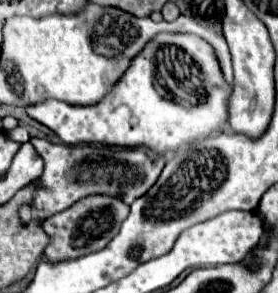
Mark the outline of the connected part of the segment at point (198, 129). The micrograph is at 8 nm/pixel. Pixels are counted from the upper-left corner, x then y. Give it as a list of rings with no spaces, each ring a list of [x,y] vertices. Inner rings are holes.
[[[159,33],[155,39],[137,55],[125,75],[117,81],[113,93],[109,93],[101,103],[91,107],[75,107],[67,105],[63,101],[47,99],[43,103],[37,103],[33,107],[27,107],[25,111],[35,121],[47,125],[53,129],[59,139],[67,145],[75,143],[103,143],[103,145],[117,145],[117,147],[147,147],[157,155],[173,155],[179,145],[193,145],[199,139],[209,137],[211,133],[217,133],[223,123],[229,119],[229,91],[231,85],[225,83],[225,77],[221,75],[221,65],[217,63],[217,57],[213,55],[213,49],[205,39],[197,35],[173,35],[173,33]],[[175,45],[185,49],[201,67],[201,79],[205,81],[207,99],[199,103],[197,107],[181,107],[165,97],[161,97],[155,89],[155,57],[161,47]]]

